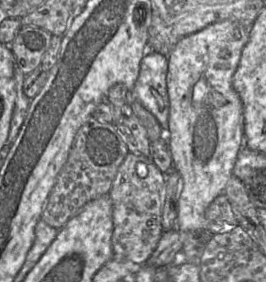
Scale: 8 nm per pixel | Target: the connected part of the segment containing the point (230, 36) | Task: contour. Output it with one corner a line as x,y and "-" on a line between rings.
224,20
220,22
213,23
202,30
199,30
195,33
187,35
180,39
178,43
174,46
170,54
168,55
168,72
167,72
167,90
170,100
170,113
169,113
169,131
170,131
170,139
169,139
169,147
173,160
173,167
182,177
183,179
183,189
181,192
181,196
179,199
178,213
177,213
177,230
181,235
181,239
183,242
182,250
176,254
176,257
172,264
183,264
187,261
199,261
203,250
211,238
213,234
211,234
206,229
206,219
205,219
205,211
210,203
223,193
226,184
233,174
233,168
237,159
237,155
240,149
243,147
243,139
244,139
244,107
242,100
239,94
235,91
232,86
233,75
238,67
241,52
245,44
249,39
249,28
237,21
232,20

